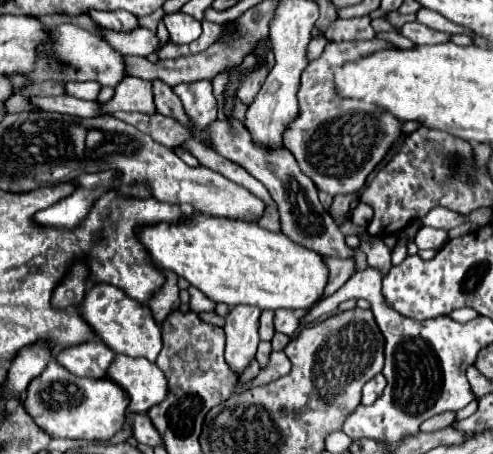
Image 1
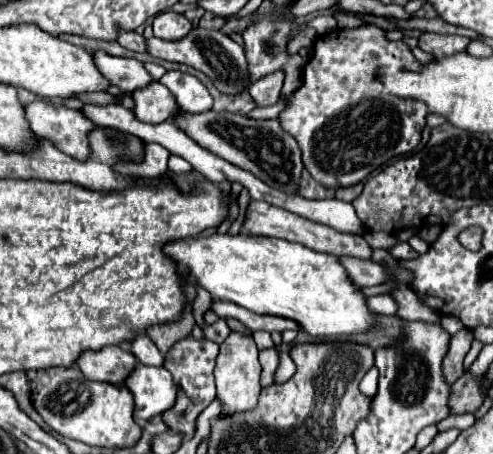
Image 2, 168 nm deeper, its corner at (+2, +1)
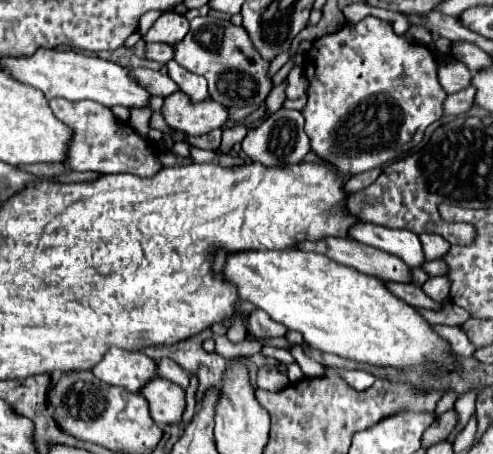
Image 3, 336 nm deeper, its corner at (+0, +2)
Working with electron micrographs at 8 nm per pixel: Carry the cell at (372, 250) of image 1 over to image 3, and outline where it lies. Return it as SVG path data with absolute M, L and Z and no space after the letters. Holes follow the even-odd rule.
M432 326L432 330L446 340L454 352L458 352L464 358L470 358L474 352L474 346L470 346L470 340L466 338L466 334L458 328L458 326Z

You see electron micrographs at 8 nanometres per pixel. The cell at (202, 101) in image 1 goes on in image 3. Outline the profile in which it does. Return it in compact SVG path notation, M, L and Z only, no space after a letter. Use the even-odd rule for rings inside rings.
M170 60L166 66L168 66L168 76L178 84L178 88L184 94L190 96L192 102L202 102L202 100L210 98L208 88L206 88L206 80L202 76L188 72L186 68L178 66L174 60Z

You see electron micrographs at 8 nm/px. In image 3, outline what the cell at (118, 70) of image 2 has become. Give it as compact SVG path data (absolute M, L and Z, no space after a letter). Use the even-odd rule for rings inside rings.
M128 68L130 78L134 78L138 84L142 84L152 96L168 96L172 92L178 90L178 86L172 82L172 78L156 72L156 70L148 70L148 68Z

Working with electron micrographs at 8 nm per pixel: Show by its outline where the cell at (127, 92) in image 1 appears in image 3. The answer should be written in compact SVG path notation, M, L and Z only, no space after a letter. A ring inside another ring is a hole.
M180 90L164 98L162 116L170 128L184 130L190 136L202 136L214 128L220 128L228 118L222 104L214 100L194 104Z

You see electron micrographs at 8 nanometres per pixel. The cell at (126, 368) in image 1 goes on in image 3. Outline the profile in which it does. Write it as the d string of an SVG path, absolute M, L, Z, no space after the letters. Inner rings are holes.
M154 376L150 382L142 386L140 394L148 400L150 416L158 426L178 424L182 420L182 412L186 408L184 390L174 382Z

